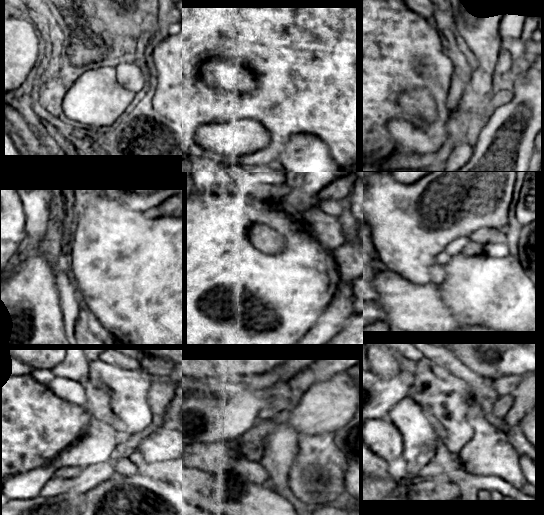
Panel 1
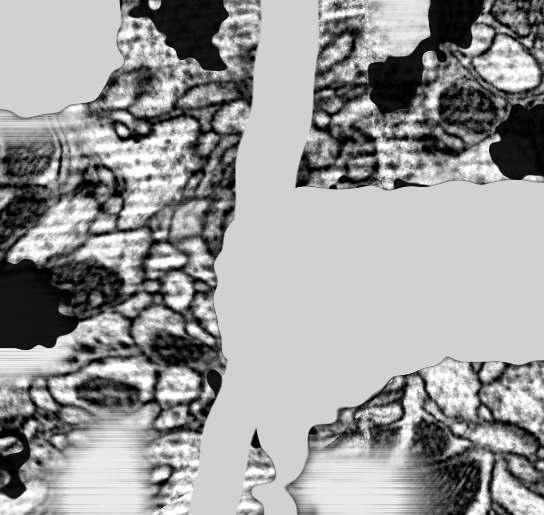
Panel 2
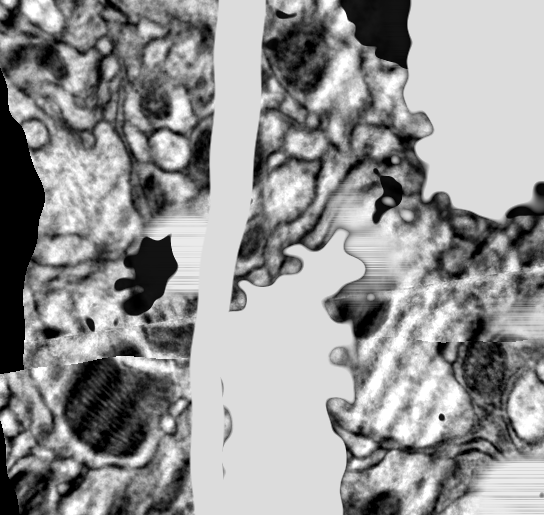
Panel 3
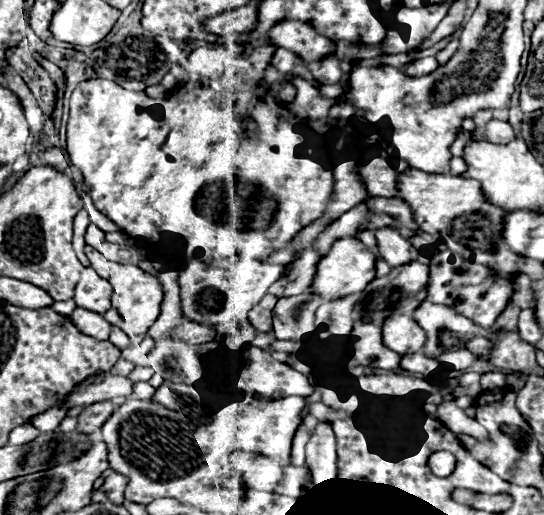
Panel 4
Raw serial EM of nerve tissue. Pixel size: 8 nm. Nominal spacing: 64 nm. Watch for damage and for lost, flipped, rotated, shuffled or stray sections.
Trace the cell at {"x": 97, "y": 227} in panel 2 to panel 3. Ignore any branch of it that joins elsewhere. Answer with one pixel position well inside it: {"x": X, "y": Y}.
{"x": 369, "y": 58}

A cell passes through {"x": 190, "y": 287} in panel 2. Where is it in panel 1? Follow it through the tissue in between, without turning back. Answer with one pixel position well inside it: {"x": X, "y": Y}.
{"x": 380, "y": 362}

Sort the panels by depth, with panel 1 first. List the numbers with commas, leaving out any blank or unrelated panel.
1, 4, 3, 2

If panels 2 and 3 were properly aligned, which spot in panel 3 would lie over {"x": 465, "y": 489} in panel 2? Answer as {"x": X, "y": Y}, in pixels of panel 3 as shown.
{"x": 106, "y": 438}

